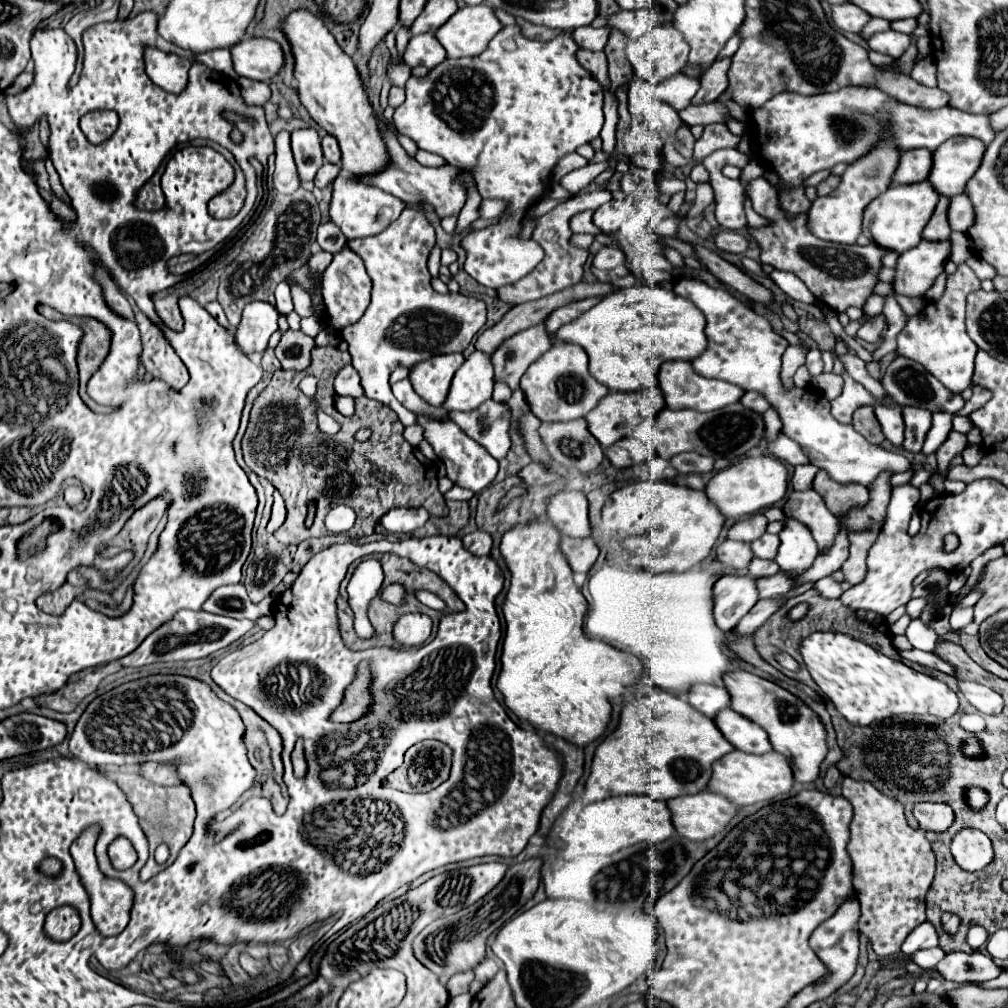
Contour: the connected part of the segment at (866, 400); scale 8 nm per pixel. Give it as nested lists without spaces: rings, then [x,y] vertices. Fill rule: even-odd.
[[[846,372],[842,374],[844,378],[844,390],[838,398],[834,398],[830,402],[830,414],[840,422],[840,424],[852,424],[852,412],[858,406],[864,404],[876,404],[874,396],[870,392],[866,392],[866,388],[862,388],[862,384],[850,380],[850,376],[846,376]]]

